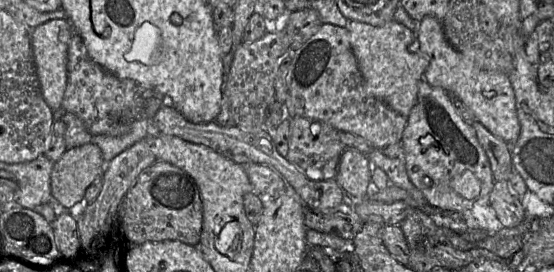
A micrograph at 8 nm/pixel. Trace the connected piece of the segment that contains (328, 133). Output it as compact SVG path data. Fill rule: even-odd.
M303 117L290 118L290 140L287 160L314 181L333 180L337 175L340 157L345 150L339 131L321 121Z

